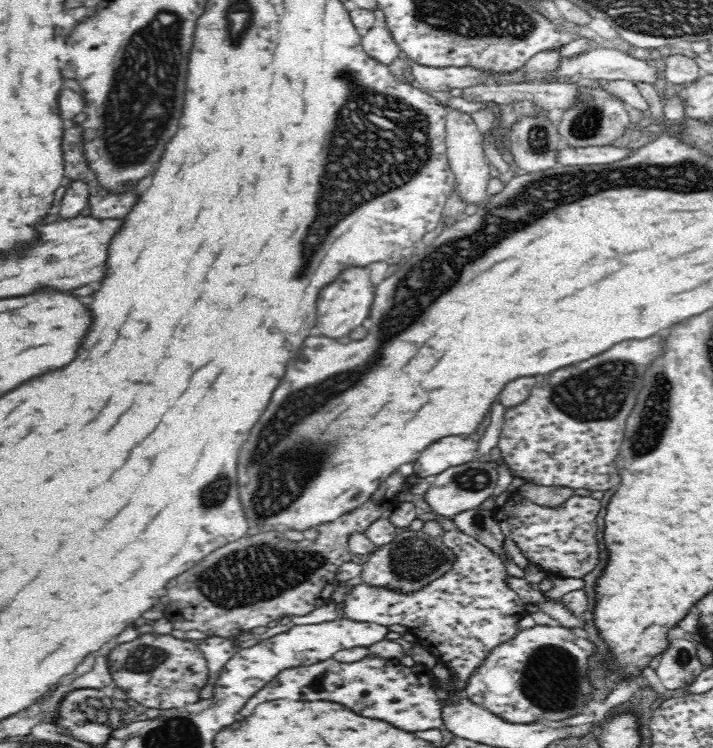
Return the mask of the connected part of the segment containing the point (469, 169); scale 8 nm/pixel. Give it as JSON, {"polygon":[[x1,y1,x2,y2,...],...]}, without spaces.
{"polygon":[[446,105,445,114,445,147,450,168,454,171,458,195,468,204,482,203,487,197,490,168,484,156,480,131,471,114,458,110,455,106]]}

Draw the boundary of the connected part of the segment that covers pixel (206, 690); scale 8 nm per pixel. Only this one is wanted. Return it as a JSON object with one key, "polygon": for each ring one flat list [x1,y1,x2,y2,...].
{"polygon":[[220,636,206,637,204,642,197,644,208,665,208,682,200,688,201,699,212,696,212,686,216,684,224,665,232,658,236,644,236,641]]}

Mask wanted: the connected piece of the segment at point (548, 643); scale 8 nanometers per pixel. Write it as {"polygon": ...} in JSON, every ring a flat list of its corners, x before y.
{"polygon":[[535,625,520,629,512,638,488,653,482,664,462,684,462,692,469,701,511,723,530,724,542,719,552,722,566,720,580,714,593,698,595,688,591,682,593,675,590,668,593,668,592,660,598,651,593,642,576,636,572,629,562,625]]}

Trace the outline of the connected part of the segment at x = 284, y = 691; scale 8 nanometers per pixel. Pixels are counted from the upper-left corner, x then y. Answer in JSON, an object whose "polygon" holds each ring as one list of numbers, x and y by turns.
{"polygon":[[369,654,358,662,342,664,336,660,324,660,312,666,284,669,262,688,262,694,251,697,240,710,242,716,252,714,260,702,288,698,288,700,330,700,356,710,364,718,380,718,394,724,400,730,430,730,443,727,442,705,438,701,436,680,430,674,410,668,400,670,400,660,386,659]]}

